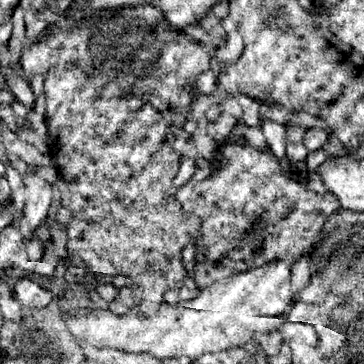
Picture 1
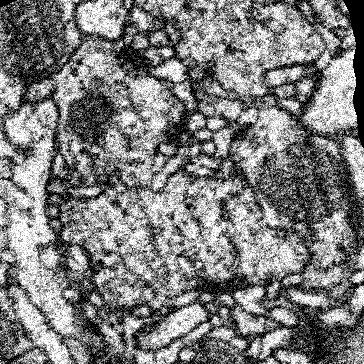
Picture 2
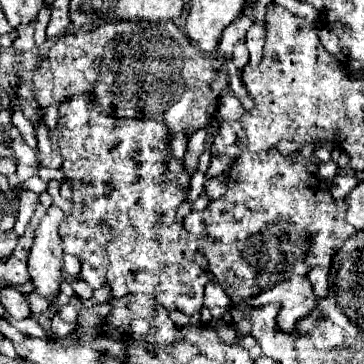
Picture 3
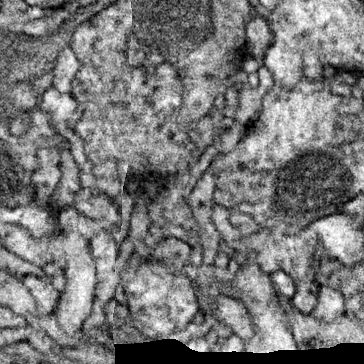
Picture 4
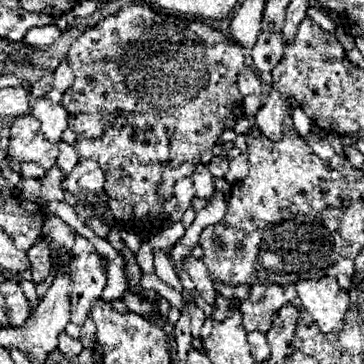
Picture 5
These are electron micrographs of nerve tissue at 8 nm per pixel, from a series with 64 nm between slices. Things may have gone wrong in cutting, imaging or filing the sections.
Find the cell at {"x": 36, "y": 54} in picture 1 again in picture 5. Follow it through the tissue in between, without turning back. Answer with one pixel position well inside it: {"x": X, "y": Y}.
{"x": 64, "y": 77}

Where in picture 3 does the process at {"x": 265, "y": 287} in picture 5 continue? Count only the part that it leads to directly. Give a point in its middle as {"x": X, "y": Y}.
{"x": 261, "y": 323}

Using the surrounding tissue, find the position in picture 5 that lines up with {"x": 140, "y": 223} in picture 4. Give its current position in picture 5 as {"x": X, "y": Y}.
{"x": 119, "y": 274}

